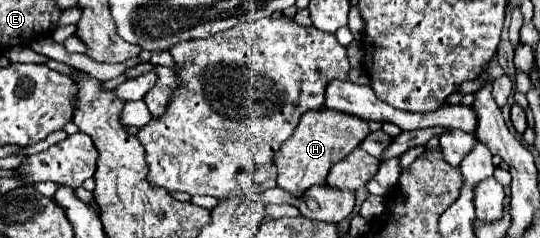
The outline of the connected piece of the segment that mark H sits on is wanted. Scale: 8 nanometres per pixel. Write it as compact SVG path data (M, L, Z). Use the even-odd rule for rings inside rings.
M320 107L302 115L294 135L282 145L274 163L278 167L278 187L300 197L308 187L316 183L326 183L326 175L332 163L338 163L348 155L354 147L358 147L366 135L370 133L368 121L358 119L354 115L334 111L328 107Z

